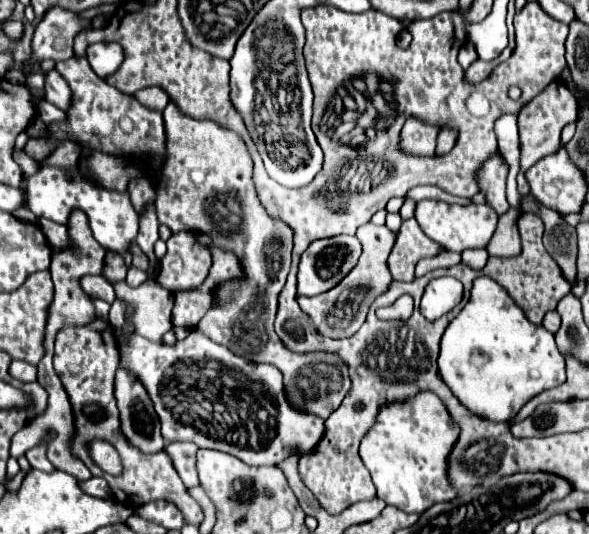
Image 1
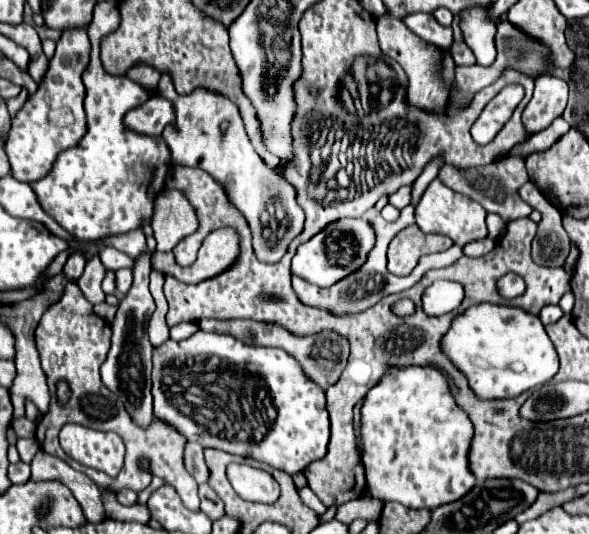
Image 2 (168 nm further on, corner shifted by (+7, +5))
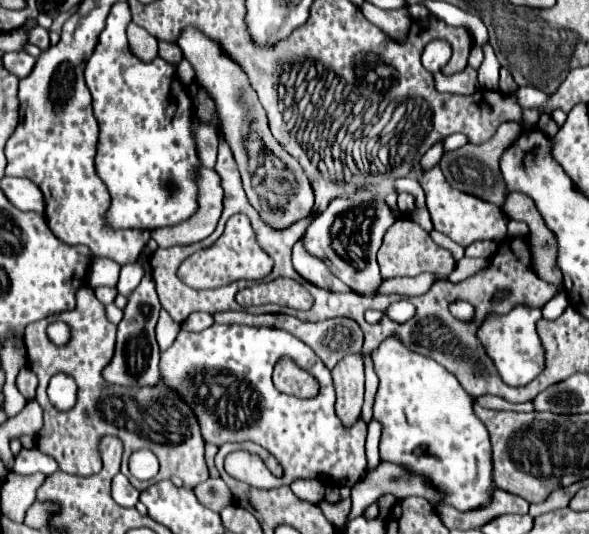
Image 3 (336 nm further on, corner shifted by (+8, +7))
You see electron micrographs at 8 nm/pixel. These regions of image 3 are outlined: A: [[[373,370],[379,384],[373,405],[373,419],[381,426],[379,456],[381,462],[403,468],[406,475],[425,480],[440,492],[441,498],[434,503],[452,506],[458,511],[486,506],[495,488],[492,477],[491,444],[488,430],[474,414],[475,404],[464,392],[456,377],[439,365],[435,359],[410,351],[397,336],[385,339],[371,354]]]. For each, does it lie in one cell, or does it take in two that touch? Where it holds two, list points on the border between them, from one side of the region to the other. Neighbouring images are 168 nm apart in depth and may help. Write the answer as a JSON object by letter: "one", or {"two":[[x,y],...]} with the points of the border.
{"A":"one"}

